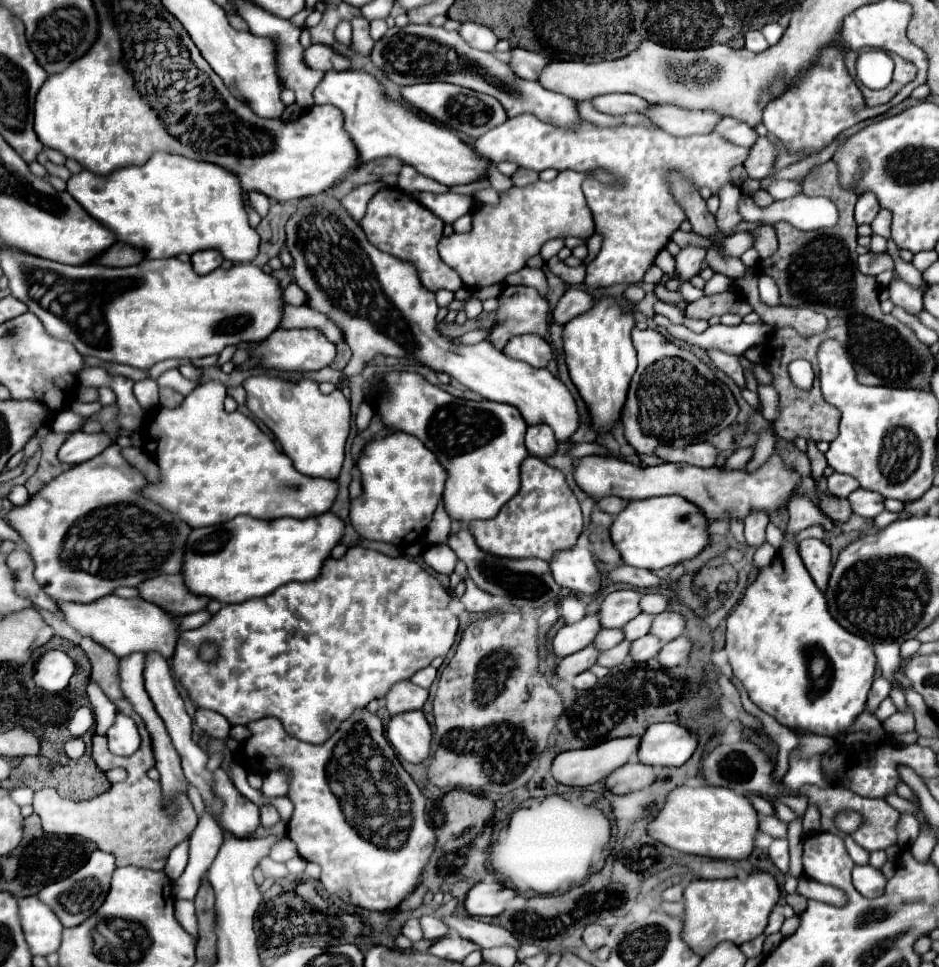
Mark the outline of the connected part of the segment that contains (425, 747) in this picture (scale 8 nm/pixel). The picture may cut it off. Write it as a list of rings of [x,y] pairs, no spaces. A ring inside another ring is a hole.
[[[422,711],[400,713],[388,723],[388,741],[402,759],[422,763],[430,755],[432,729]]]

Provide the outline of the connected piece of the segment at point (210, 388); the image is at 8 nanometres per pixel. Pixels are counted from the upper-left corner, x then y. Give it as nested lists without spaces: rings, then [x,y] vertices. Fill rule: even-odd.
[[[208,381],[200,383],[178,409],[158,409],[158,417],[152,417],[152,421],[146,425],[146,451],[158,463],[162,481],[156,485],[150,483],[144,489],[144,497],[150,497],[158,501],[158,505],[178,513],[178,517],[182,517],[192,527],[226,523],[236,515],[250,515],[256,519],[306,519],[326,513],[338,495],[338,481],[316,479],[298,473],[292,465],[292,459],[278,451],[274,441],[264,431],[260,431],[260,427],[250,417],[238,411],[226,413],[224,399],[226,387],[220,381]]]

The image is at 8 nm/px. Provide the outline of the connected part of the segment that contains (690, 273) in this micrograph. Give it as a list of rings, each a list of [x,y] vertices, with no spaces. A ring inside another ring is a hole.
[[[686,247],[676,255],[676,271],[678,271],[680,283],[690,281],[694,275],[698,275],[704,255],[706,255],[704,249],[698,249],[698,247]]]

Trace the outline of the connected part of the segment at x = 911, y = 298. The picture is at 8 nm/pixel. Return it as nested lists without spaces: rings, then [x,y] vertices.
[[[898,275],[890,281],[888,285],[890,291],[890,301],[898,307],[902,307],[906,313],[918,313],[922,311],[922,289],[906,283]]]

